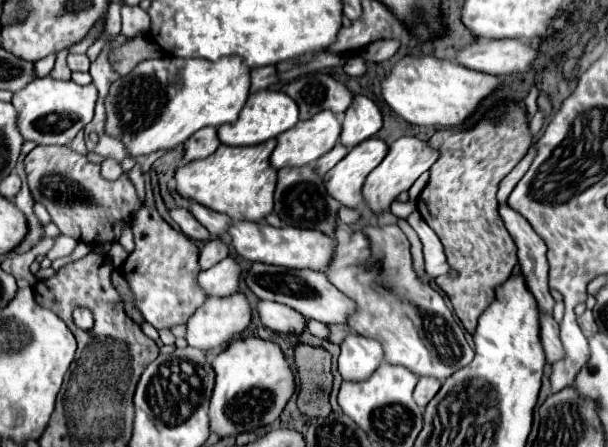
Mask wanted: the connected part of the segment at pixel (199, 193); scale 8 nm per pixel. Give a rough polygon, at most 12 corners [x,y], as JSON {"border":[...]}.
{"border":[[276,139],[180,165],[178,193],[230,219],[274,209]]}

